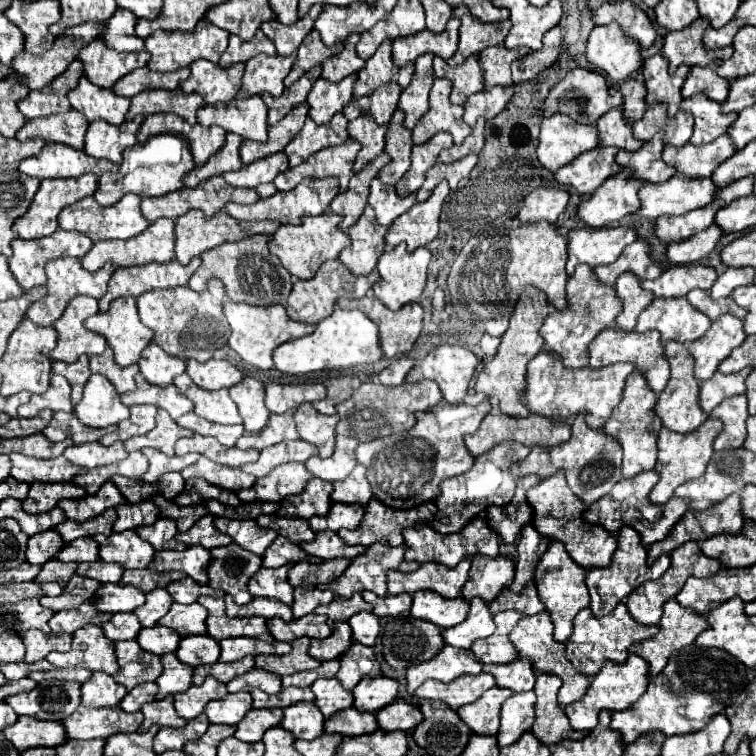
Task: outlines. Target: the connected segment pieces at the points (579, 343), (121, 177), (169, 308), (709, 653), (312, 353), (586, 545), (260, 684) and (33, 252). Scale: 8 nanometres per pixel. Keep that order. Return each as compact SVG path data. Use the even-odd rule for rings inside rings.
M577 266L575 274L567 280L567 294L569 304L565 310L551 312L543 326L541 336L545 340L545 348L557 352L563 358L563 364L569 368L583 368L589 364L588 346L605 328L609 328L617 314L621 312L621 298L617 298L617 292L613 286L605 286L603 282L597 282L597 276L593 274L591 266ZM587 360L587 361L586 361Z
M175 134L153 136L145 144L135 144L135 146L125 150L123 164L121 164L119 172L105 172L99 178L99 188L95 192L95 200L101 206L113 206L125 194L129 194L129 190L133 194L139 194L141 198L163 196L163 194L181 190L183 188L183 176L189 174L193 168L195 168L193 154L191 154L189 142L185 142L185 138L175 136Z
M211 280L209 290L205 292L193 292L191 288L165 288L145 292L137 298L137 308L141 322L155 332L153 342L161 346L167 354L179 356L183 360L209 360L213 358L215 350L227 346L229 338L229 324L223 314L223 302L223 282Z
M691 644L671 656L675 658L669 660L661 674L649 680L647 692L629 710L613 712L611 726L621 732L623 742L631 744L635 738L651 730L661 730L667 736L697 732L715 714L731 706L749 682L747 666L743 662L737 662L737 658L733 658L725 650Z
M335 306L335 312L317 324L315 332L297 340L289 340L275 348L273 362L275 368L283 374L297 376L319 370L339 370L351 368L357 364L369 364L383 358L383 350L379 346L379 330L377 326L359 310L343 310Z
M557 472L545 480L541 480L537 486L533 486L527 492L527 500L533 508L533 524L535 528L543 534L549 536L551 540L559 540L565 544L569 556L583 568L607 568L613 552L617 550L617 538L609 534L603 526L593 526L583 520L585 504L579 502L579 498L569 490L565 482L565 474Z
M253 668L251 672L243 674L247 688L259 688L267 694L277 694L281 690L281 676L269 672L269 670L257 670Z
M61 228L55 230L53 236L47 236L47 238L39 238L39 240L13 240L13 256L9 258L9 268L13 272L13 276L17 278L17 282L25 288L25 290L31 290L35 286L43 286L47 282L47 276L45 276L45 264L53 258L63 258L63 256L75 256L75 258L83 258L91 248L93 248L93 242L85 236L85 234L79 234L79 232L65 232Z

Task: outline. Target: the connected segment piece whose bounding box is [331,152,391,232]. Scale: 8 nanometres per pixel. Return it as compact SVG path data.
M383 152L379 154L373 162L369 162L369 166L365 166L365 170L353 174L351 178L351 184L349 184L349 190L347 192L341 192L333 202L331 202L331 210L335 214L341 214L343 220L341 220L341 230L349 230L357 220L359 216L363 214L363 208L367 206L367 196L369 196L369 184L371 180L377 176L377 172L389 164L389 156Z

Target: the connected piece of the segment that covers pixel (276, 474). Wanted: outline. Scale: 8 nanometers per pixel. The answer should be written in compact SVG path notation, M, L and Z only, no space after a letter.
M289 462L259 478L251 488L239 490L237 496L241 502L283 502L287 496L299 494L311 478L313 474L303 464Z

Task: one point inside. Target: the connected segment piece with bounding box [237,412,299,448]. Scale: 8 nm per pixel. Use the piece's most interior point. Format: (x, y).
(280, 427)

